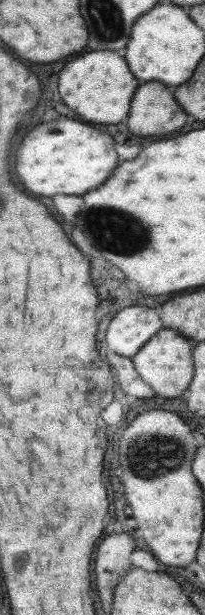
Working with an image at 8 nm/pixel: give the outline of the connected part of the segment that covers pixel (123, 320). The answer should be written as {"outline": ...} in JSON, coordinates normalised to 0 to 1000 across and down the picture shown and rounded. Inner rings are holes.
{"outline":[[[620,498],[590,507],[566,504],[522,537],[532,569],[644,582],[785,533],[776,511],[717,498]]]}

